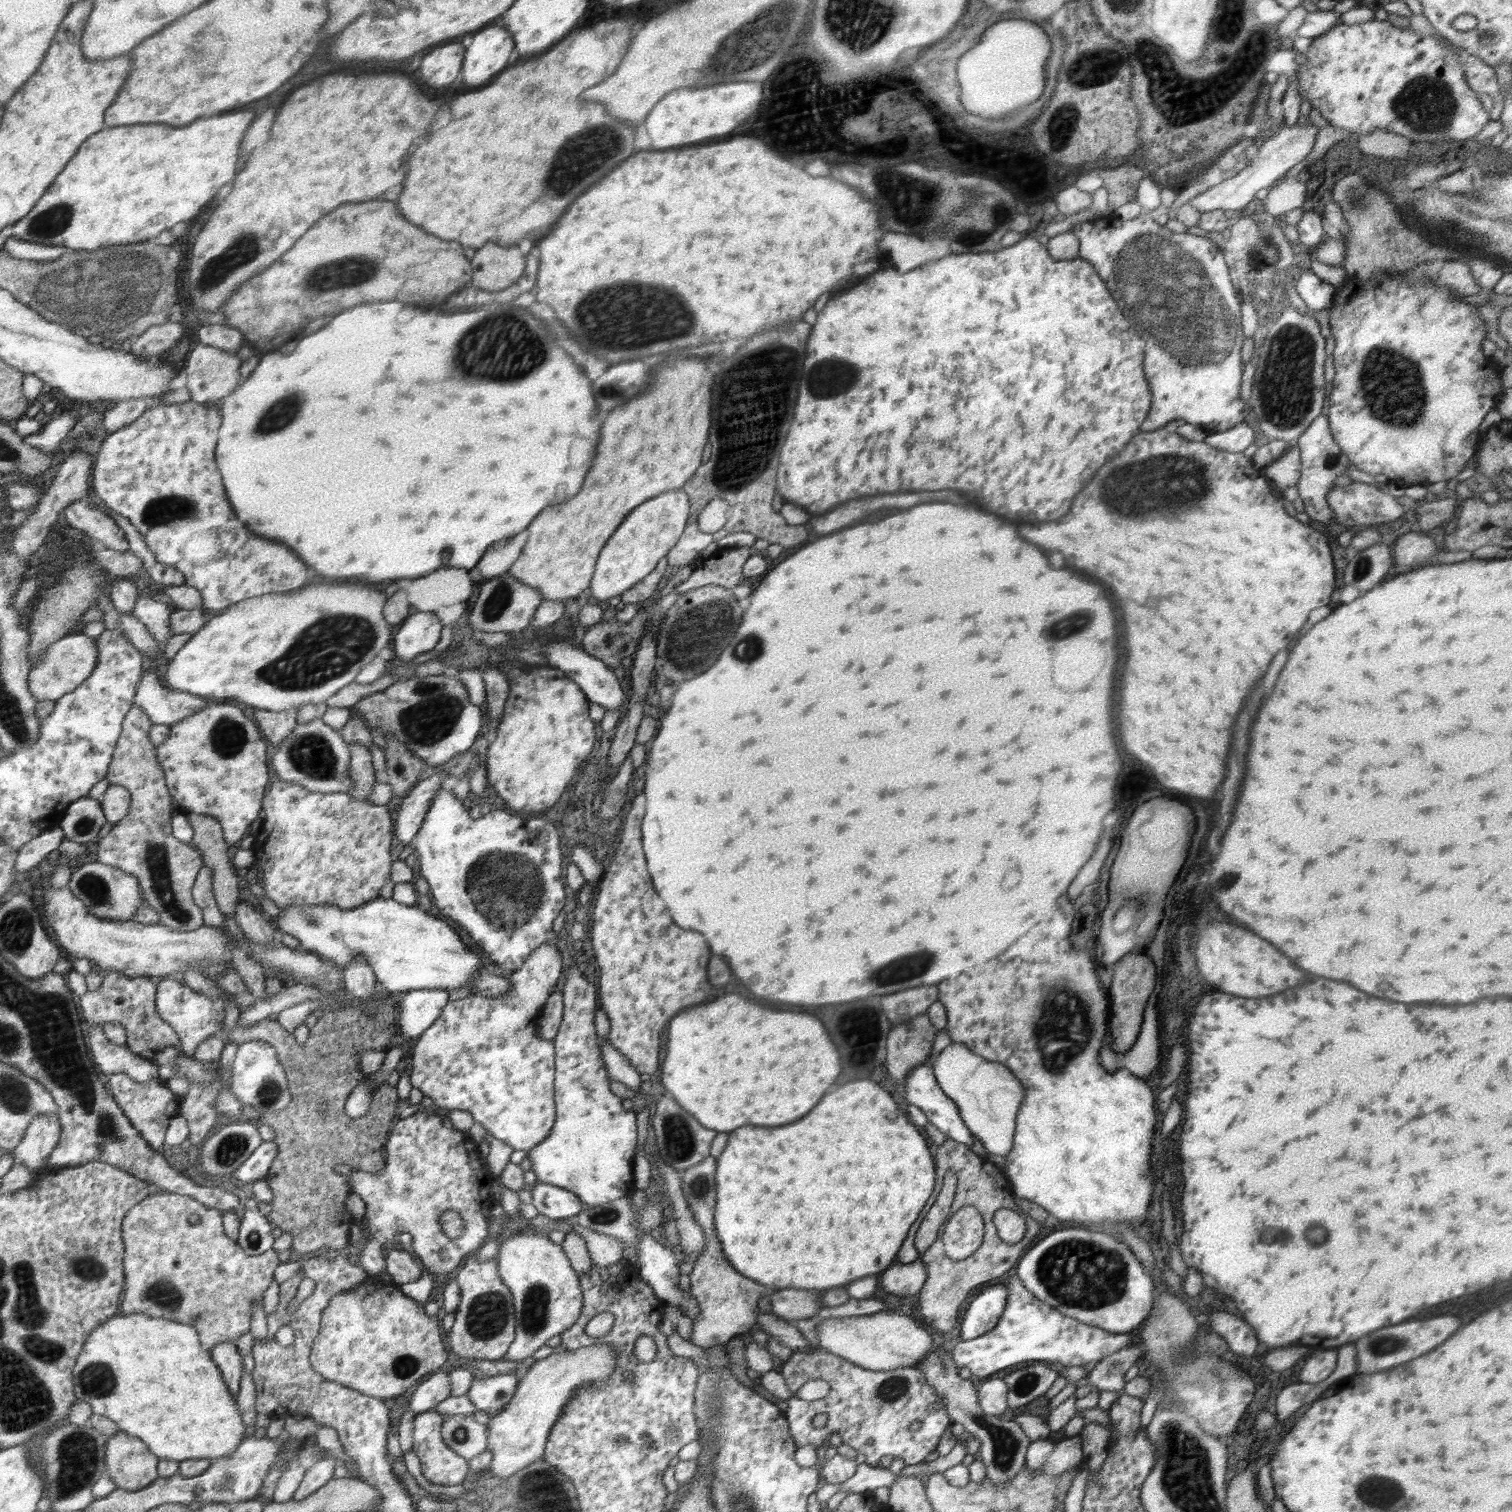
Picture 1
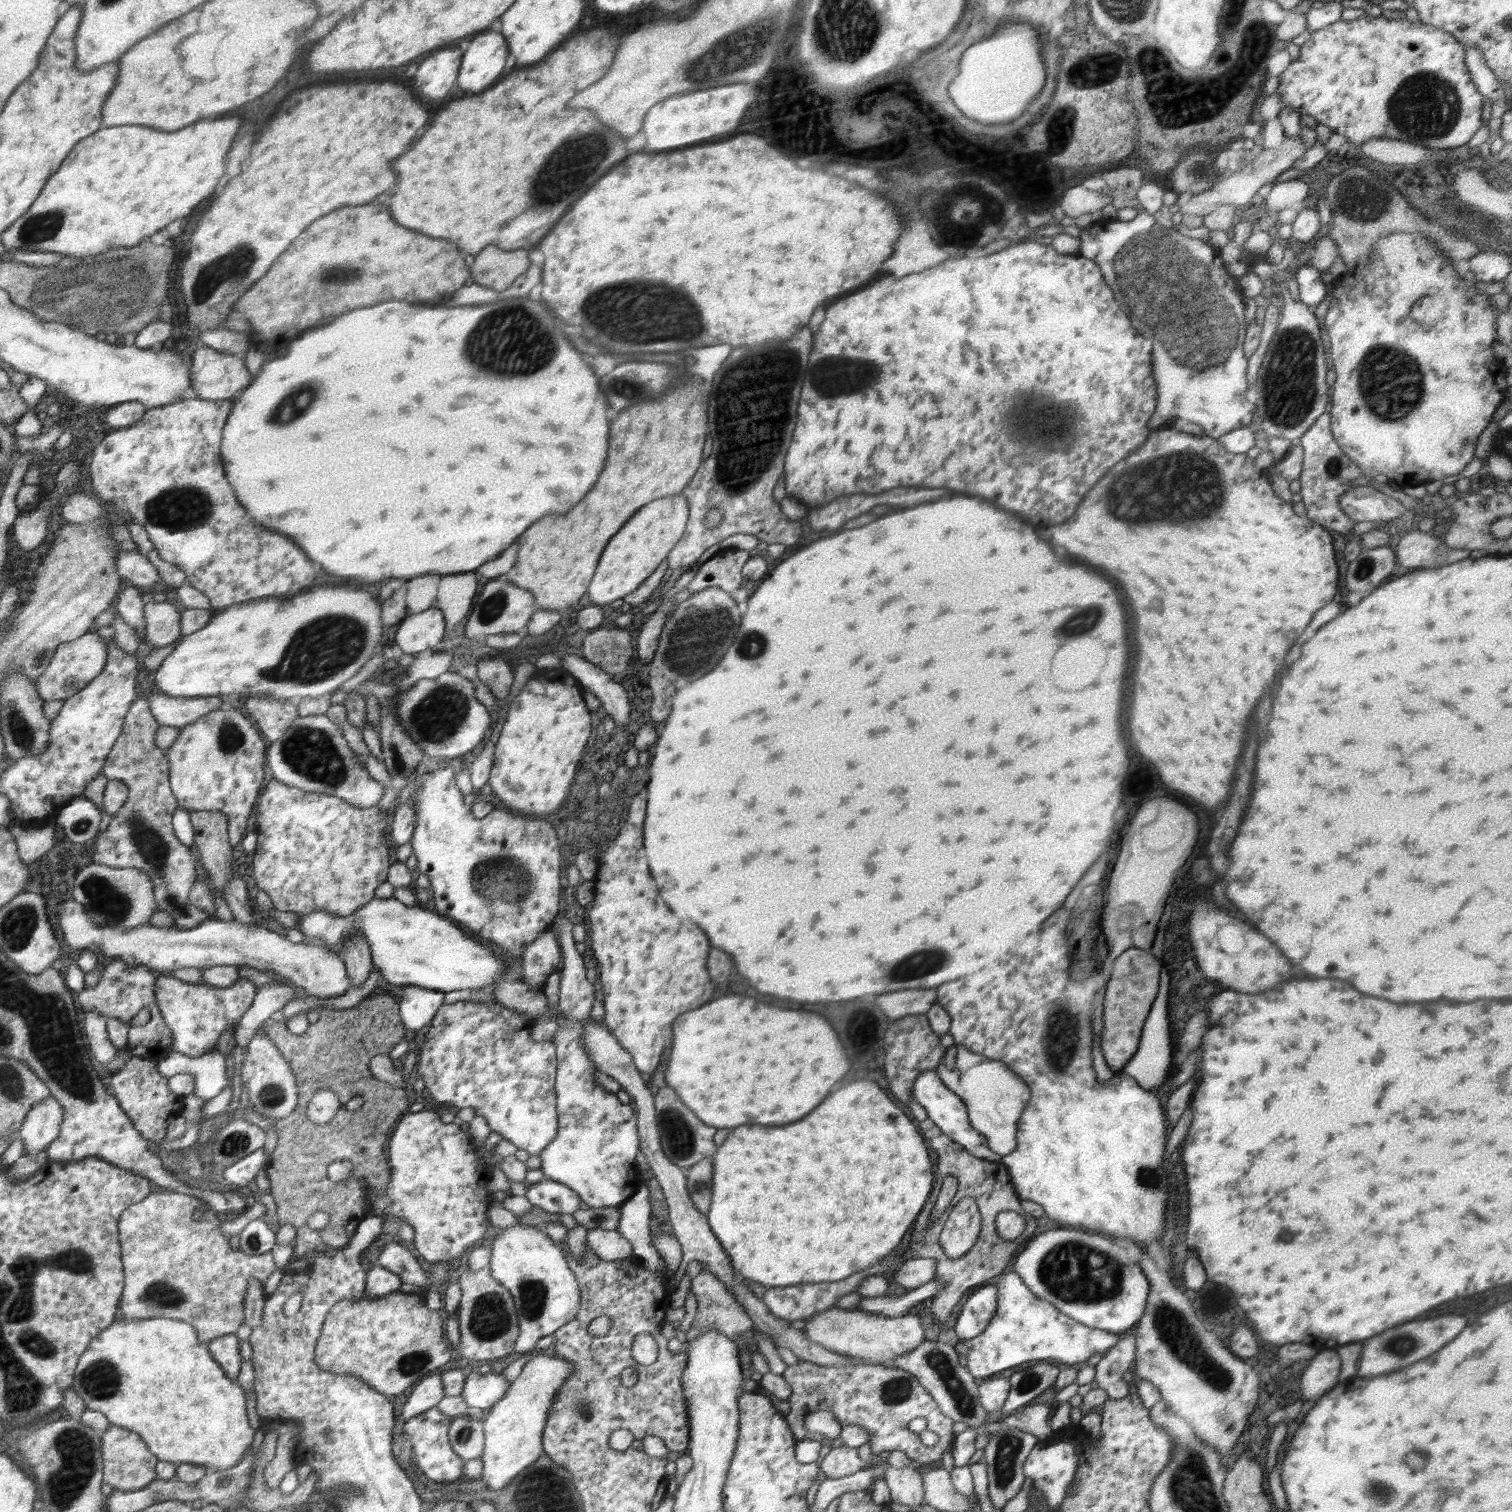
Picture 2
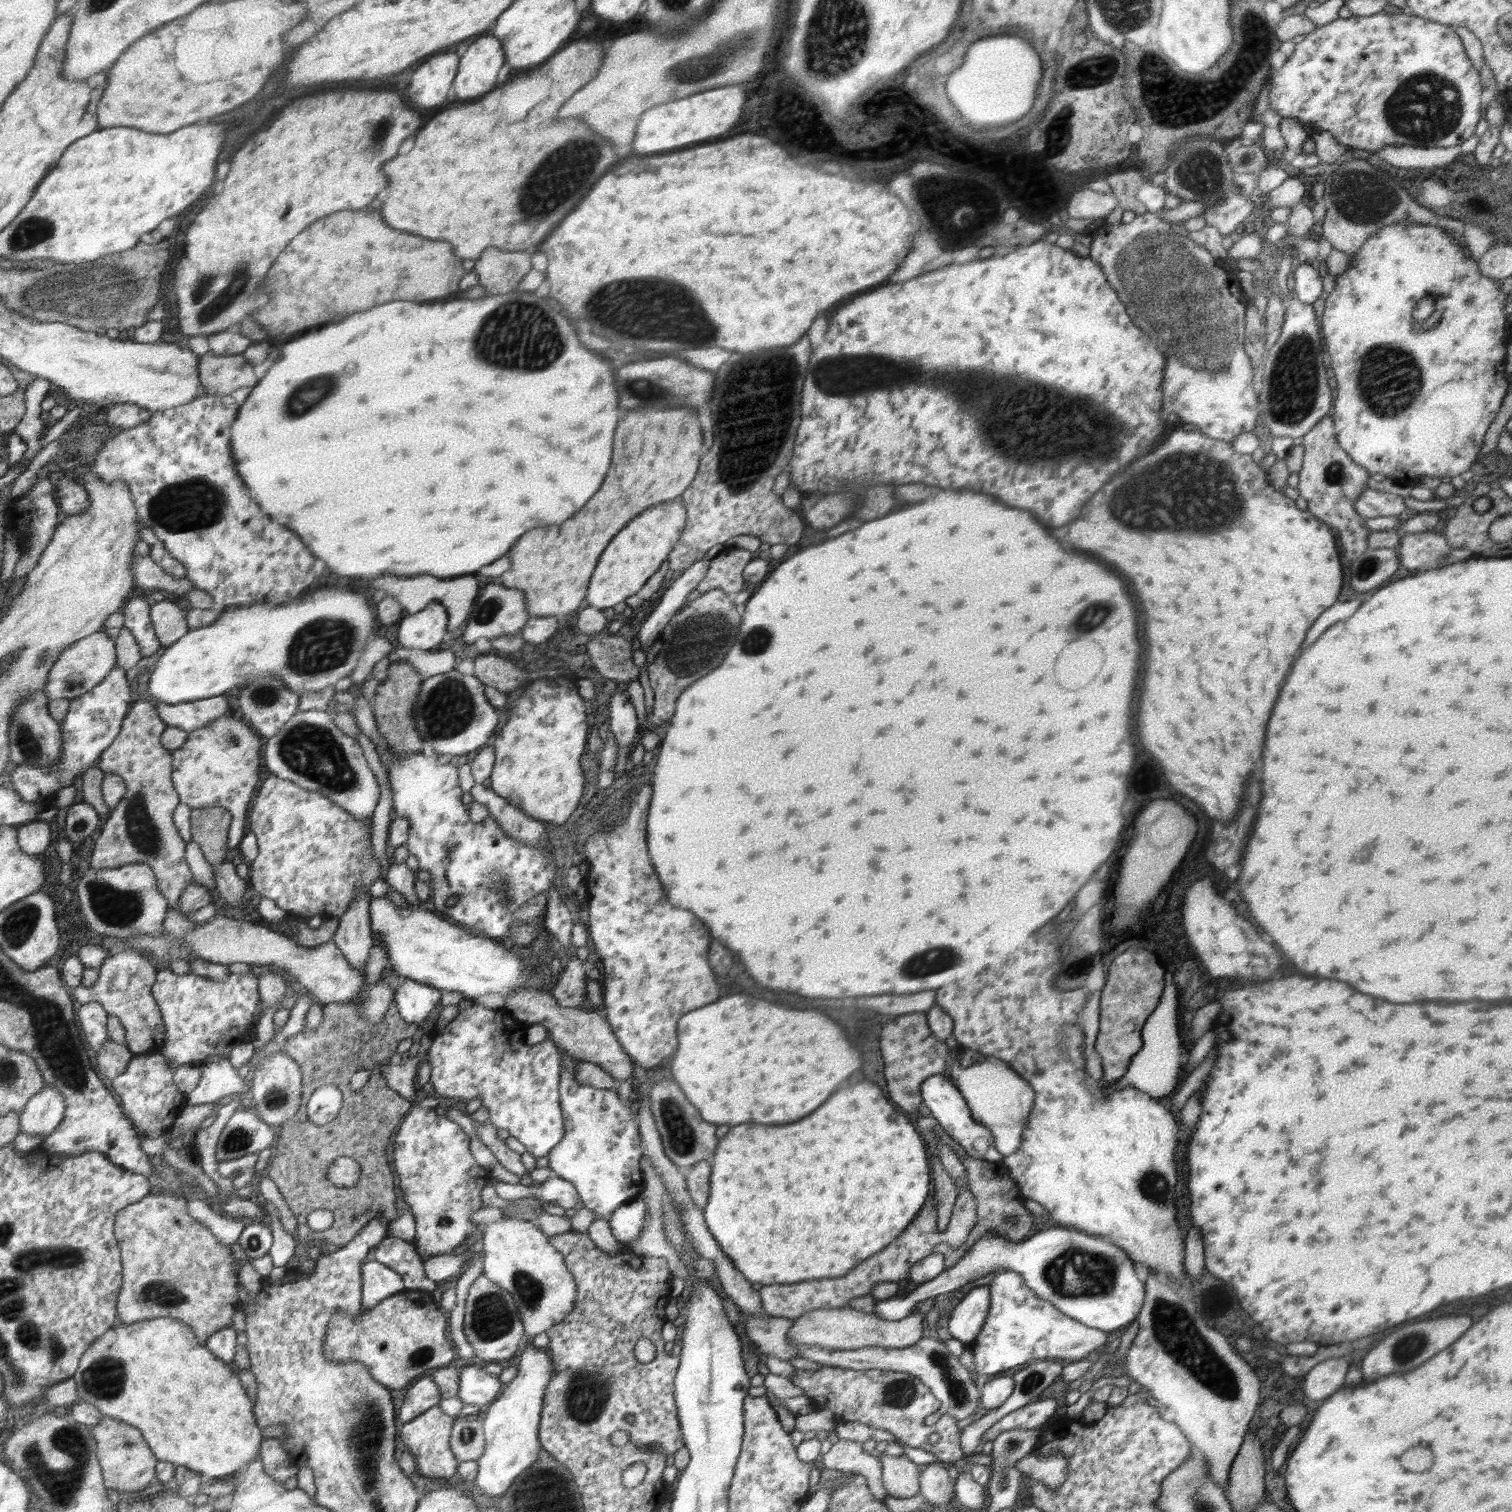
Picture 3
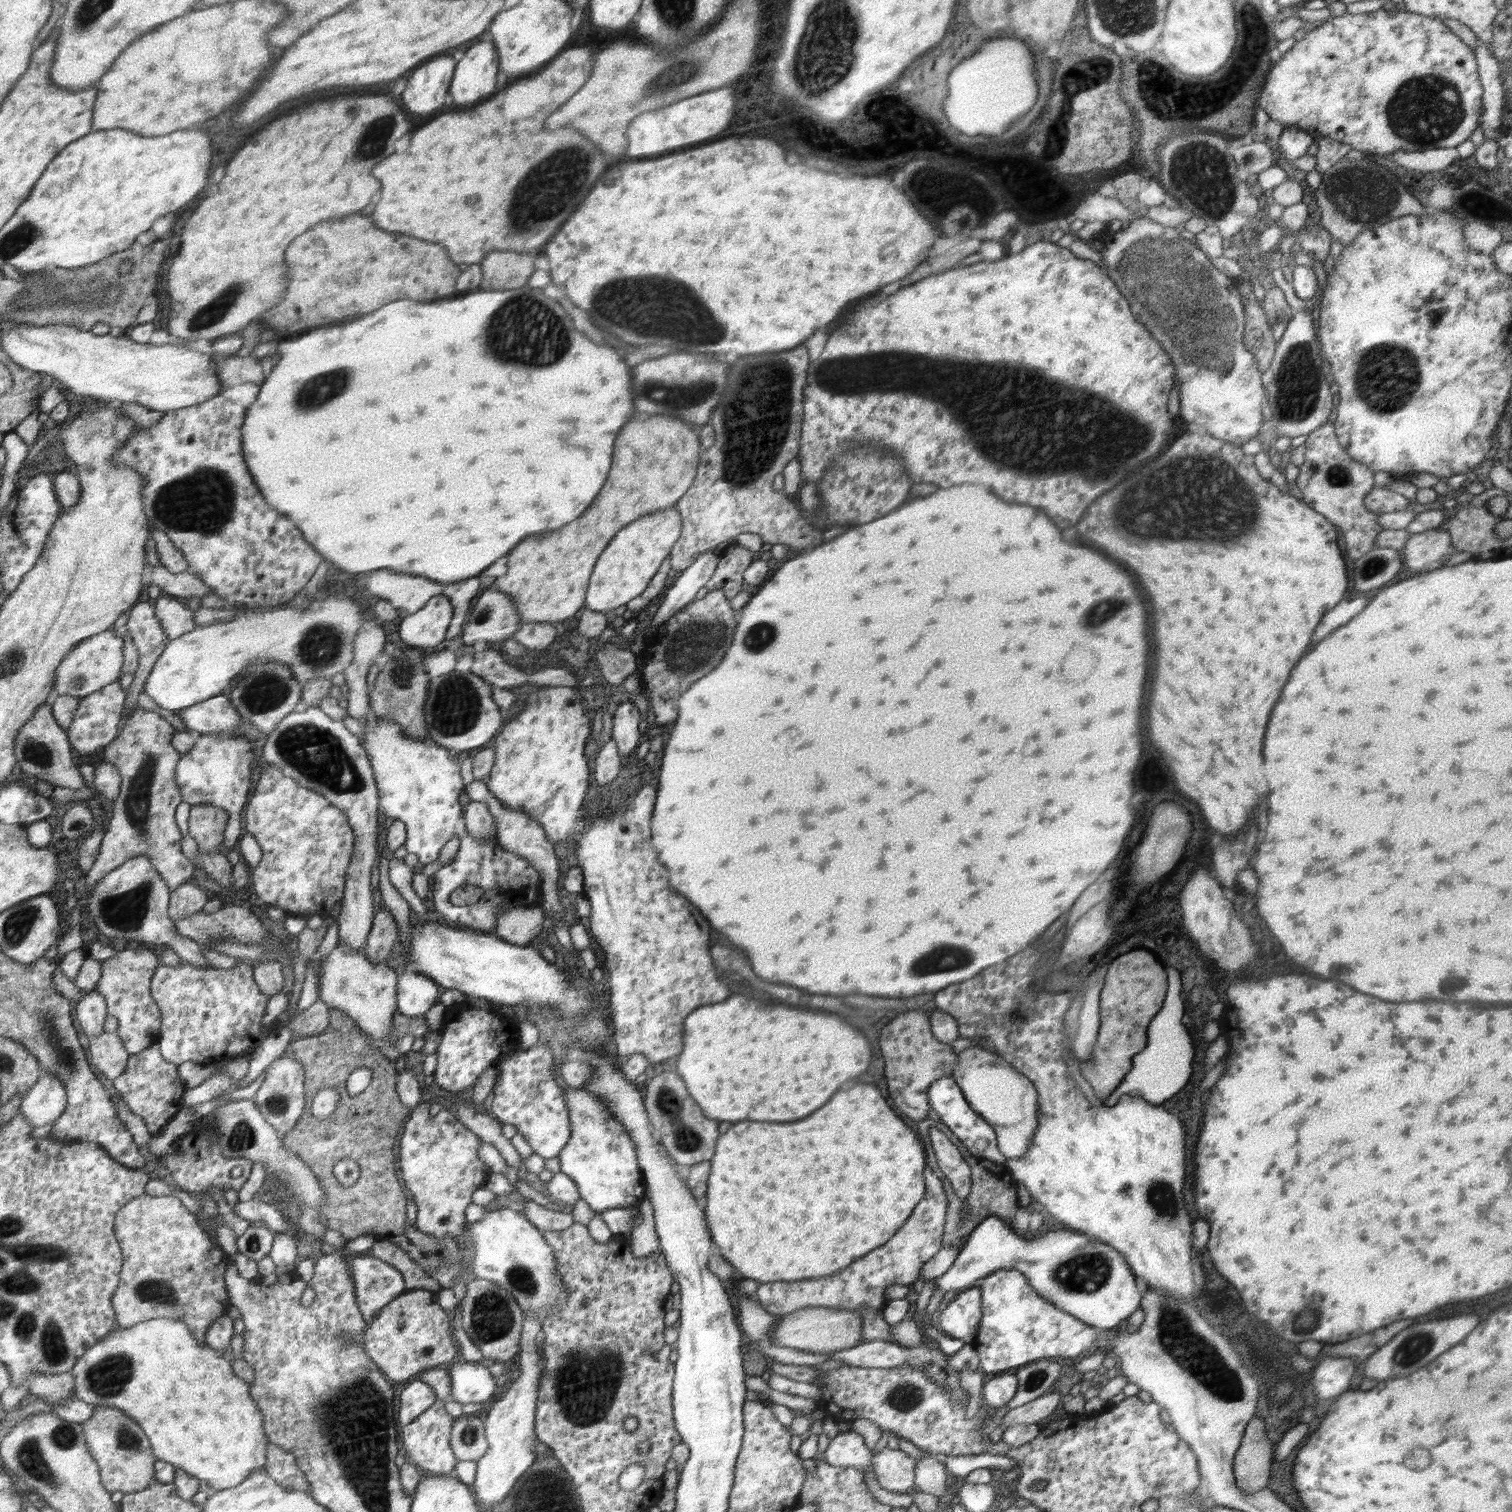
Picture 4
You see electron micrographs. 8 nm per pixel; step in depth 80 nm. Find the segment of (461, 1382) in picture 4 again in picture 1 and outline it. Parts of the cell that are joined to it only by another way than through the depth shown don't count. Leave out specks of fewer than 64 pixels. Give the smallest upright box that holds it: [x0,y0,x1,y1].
[466,1373,518,1418]

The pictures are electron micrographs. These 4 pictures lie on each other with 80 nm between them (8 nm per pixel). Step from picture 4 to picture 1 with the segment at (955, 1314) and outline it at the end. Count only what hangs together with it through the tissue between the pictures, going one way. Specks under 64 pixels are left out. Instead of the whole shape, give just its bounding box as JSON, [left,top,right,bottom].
[960,1285,1007,1341]

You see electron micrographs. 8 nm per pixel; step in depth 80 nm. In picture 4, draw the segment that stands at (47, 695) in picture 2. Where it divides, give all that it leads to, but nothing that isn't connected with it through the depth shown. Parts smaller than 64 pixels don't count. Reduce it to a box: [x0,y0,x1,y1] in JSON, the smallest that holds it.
[54,629,123,697]

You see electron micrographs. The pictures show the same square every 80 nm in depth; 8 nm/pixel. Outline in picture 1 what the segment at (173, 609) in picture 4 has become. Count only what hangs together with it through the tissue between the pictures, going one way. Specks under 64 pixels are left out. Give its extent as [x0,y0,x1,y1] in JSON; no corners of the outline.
[134,598,174,642]

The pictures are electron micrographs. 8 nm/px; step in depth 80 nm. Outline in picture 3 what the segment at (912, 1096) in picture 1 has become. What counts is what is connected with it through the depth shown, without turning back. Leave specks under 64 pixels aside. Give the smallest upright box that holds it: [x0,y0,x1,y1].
[920,1073,1005,1162]

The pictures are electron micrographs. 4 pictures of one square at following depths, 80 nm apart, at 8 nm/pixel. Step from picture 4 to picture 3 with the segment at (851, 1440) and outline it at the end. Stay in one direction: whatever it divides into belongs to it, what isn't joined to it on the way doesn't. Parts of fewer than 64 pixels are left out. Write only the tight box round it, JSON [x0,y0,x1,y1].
[820,1438,888,1502]

